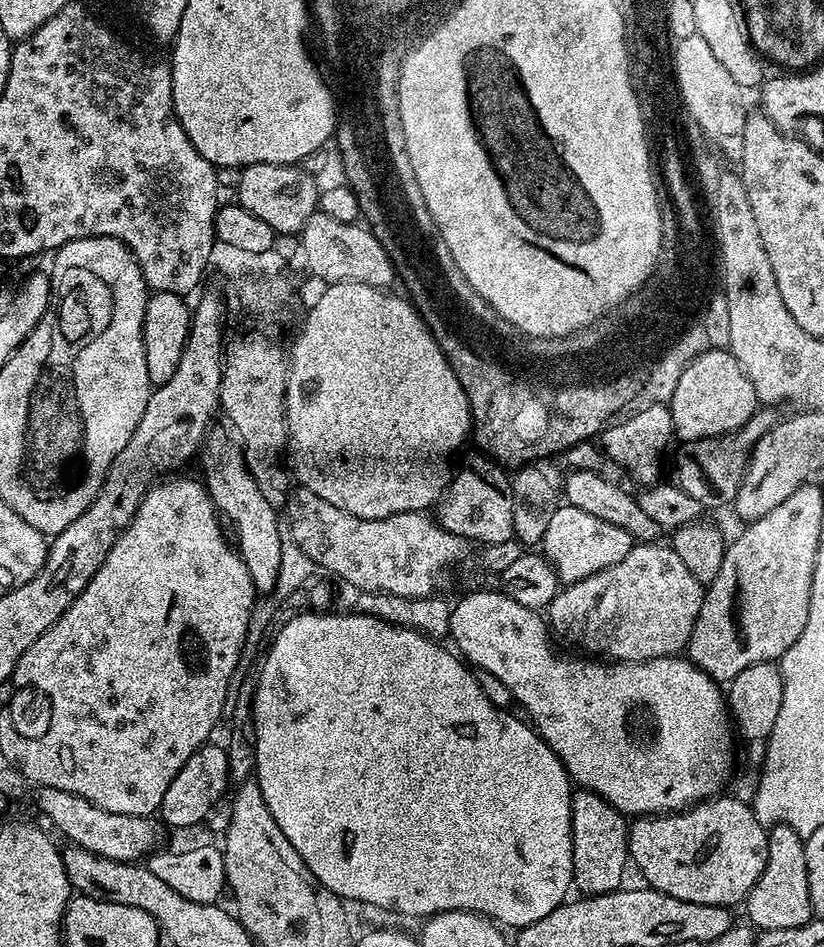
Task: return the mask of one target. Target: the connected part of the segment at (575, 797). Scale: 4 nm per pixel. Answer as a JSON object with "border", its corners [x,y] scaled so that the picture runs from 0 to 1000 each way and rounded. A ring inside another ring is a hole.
{"border":[[[708,834],[694,838],[694,931],[700,943],[729,946],[749,941],[758,932],[757,920],[765,917],[762,902],[763,867],[749,853],[729,845],[720,836]]]}

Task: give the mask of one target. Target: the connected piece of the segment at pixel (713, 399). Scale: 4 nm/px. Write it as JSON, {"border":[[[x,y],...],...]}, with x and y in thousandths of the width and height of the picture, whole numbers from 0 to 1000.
{"border":[[[863,367],[843,377],[828,391],[813,423],[816,455],[822,466],[859,465],[863,460],[882,460],[893,456],[916,435],[920,423],[910,399],[896,386],[887,371]]]}

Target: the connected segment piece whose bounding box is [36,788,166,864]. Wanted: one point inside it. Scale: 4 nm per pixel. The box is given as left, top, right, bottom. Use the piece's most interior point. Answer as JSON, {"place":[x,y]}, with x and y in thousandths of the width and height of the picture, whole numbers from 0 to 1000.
{"place":[154,885]}

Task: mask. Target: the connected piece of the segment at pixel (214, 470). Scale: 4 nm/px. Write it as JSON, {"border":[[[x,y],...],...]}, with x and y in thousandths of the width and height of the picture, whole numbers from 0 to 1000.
{"border":[[[254,455],[240,474],[240,487],[243,486],[243,494],[248,497],[245,510],[263,537],[282,548],[282,553],[286,556],[285,573],[312,626],[330,627],[335,624],[342,598],[342,549],[341,546],[340,549],[335,546],[339,545],[337,537],[328,534],[328,530],[323,530],[323,525],[318,523],[318,517],[313,517],[313,509],[296,487],[292,470],[273,456]]]}

